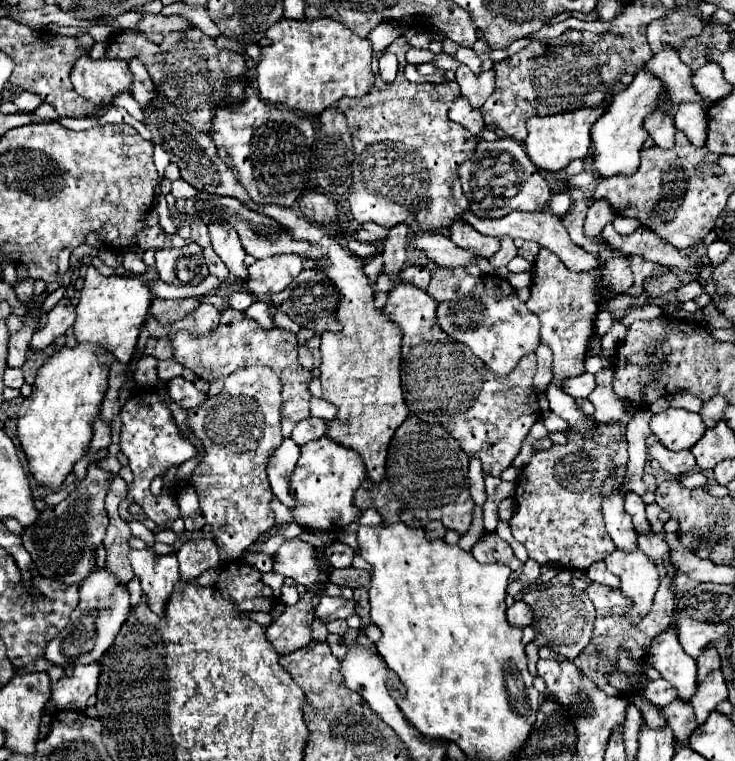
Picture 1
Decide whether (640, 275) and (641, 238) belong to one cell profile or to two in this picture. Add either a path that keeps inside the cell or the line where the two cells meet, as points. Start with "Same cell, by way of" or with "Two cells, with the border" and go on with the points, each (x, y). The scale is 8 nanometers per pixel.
Two cells, with the border (627, 256), (641, 255), (642, 257), (646, 257), (646, 259), (653, 261), (654, 263), (660, 264), (661, 266), (667, 265), (669, 268), (673, 269)

